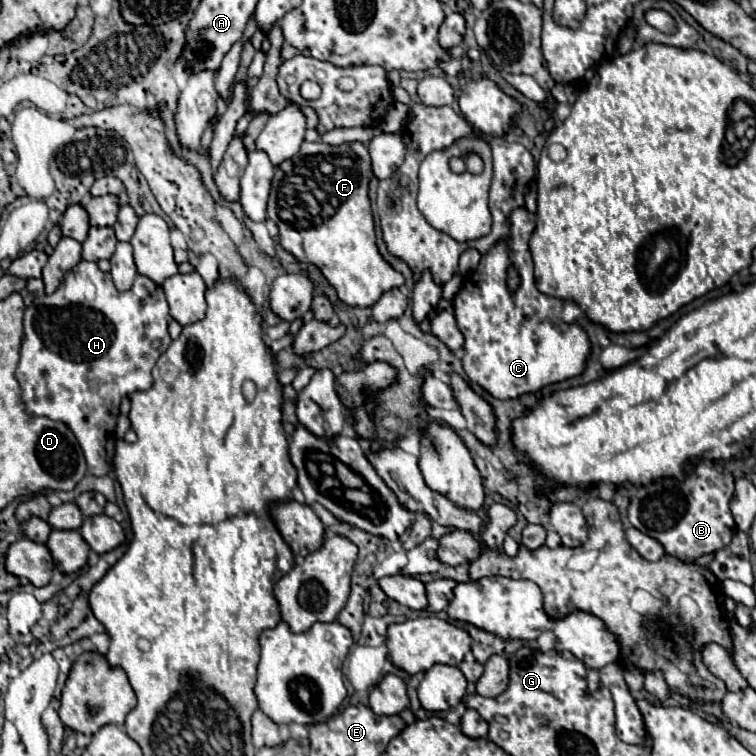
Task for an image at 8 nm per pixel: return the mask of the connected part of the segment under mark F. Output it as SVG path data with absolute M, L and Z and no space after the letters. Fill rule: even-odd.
M323 141L303 143L301 151L275 169L275 177L271 183L271 195L267 205L267 217L273 219L279 227L281 245L297 257L297 261L317 265L327 281L337 289L337 295L343 303L351 307L371 307L377 299L393 289L401 287L403 275L395 271L379 253L375 239L375 223L371 215L369 203L369 181L371 181L371 157L367 153L367 145L353 141L343 145L327 145Z

